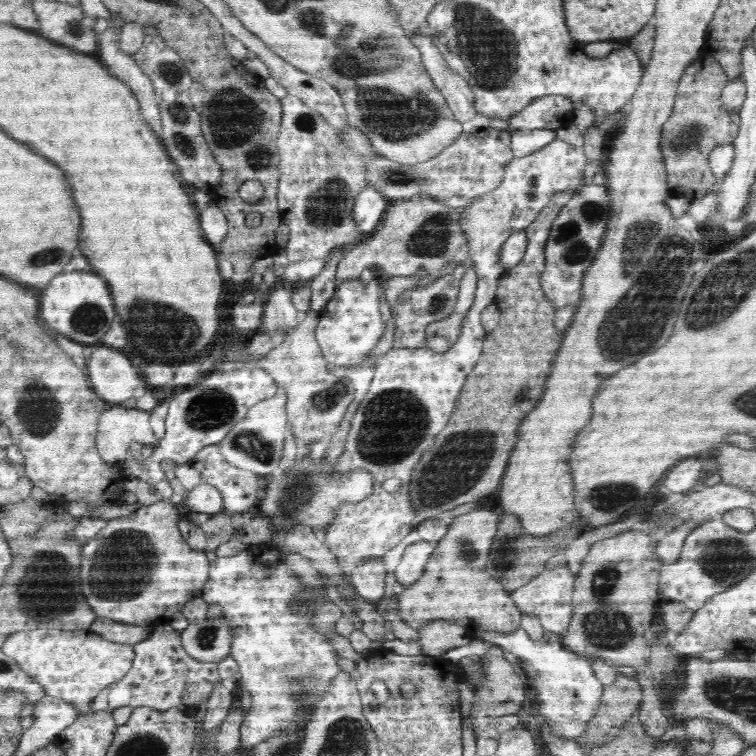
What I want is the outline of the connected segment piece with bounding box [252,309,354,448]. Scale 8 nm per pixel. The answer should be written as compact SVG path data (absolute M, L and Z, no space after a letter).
M311 309L301 314L299 323L283 340L277 341L274 349L263 358L257 359L253 367L262 368L271 374L272 379L288 392L286 397L287 420L296 438L301 438L308 448L312 443L319 442L326 434L330 434L340 420L344 418L350 402L354 400L354 390L348 380L345 368L329 367L322 355L315 332L320 320L321 311Z

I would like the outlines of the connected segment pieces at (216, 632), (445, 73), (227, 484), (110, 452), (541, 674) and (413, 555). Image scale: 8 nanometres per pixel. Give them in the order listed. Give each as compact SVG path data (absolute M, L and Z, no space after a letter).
M222 617L208 618L180 632L182 647L200 662L220 662L231 655L232 628Z
M414 32L409 38L420 51L423 66L444 95L455 119L462 124L474 120L479 112L475 109L470 85L449 67L447 60L426 32Z
M218 444L205 446L191 463L200 472L203 483L214 486L223 498L224 513L250 512L258 502L258 476L234 468L220 452Z
M129 404L129 410L106 410L100 414L97 449L104 462L122 464L131 442L155 446L159 441L150 427L151 412Z
M518 628L512 634L482 634L480 640L500 644L506 652L518 656L520 660L536 669L537 677L529 678L531 702L537 708L541 720L551 728L558 738L575 740L588 728L588 720L598 712L602 704L603 684L596 678L592 660L585 655L570 651L562 642L544 642L544 639L530 640L528 634Z
M422 540L422 542L417 541L416 544L405 548L406 552L402 556L402 562L396 568L398 584L402 584L402 578L404 578L402 588L410 586L412 582L416 582L424 574L424 566L426 566L428 558L432 556L436 544L438 542L424 542Z

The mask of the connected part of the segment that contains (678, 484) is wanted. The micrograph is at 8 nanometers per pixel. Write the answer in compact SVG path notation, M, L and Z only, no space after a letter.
M686 458L674 468L668 470L664 478L665 494L680 493L684 494L698 484L698 478L702 478L702 460L700 458Z

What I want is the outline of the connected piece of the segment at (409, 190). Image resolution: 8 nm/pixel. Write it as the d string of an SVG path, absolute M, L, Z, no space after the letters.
M476 127L462 132L456 141L434 158L413 165L400 164L376 152L365 166L365 179L390 202L425 194L452 208L466 208L475 198L493 191L504 178L505 166L513 159L509 130Z

